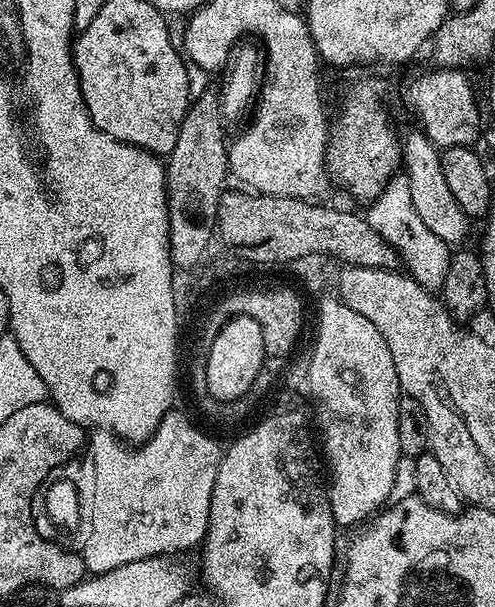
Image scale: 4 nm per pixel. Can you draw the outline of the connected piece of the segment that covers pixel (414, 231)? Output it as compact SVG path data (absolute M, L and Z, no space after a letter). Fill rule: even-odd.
M405 174L395 175L381 195L367 207L370 208L364 211L364 218L370 222L372 229L376 229L376 233L380 233L380 237L384 237L384 241L388 241L388 245L398 252L405 274L415 279L425 291L441 292L452 251L448 244L436 237L436 233L432 233L432 229L426 228L416 209L412 209L412 193L408 189Z

